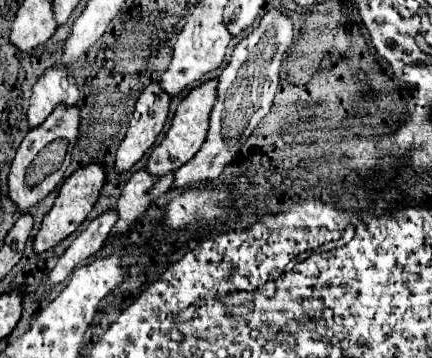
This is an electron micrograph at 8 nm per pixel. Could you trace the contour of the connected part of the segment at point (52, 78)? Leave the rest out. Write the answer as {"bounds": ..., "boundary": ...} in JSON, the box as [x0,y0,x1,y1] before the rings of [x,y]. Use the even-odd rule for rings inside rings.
{"bounds":[27,70,79,130],"boundary":[[[47,70],[39,82],[33,86],[31,104],[27,110],[27,124],[29,130],[37,128],[45,122],[45,118],[55,110],[55,106],[65,104],[73,106],[79,98],[79,90],[71,76],[71,70]]]}

